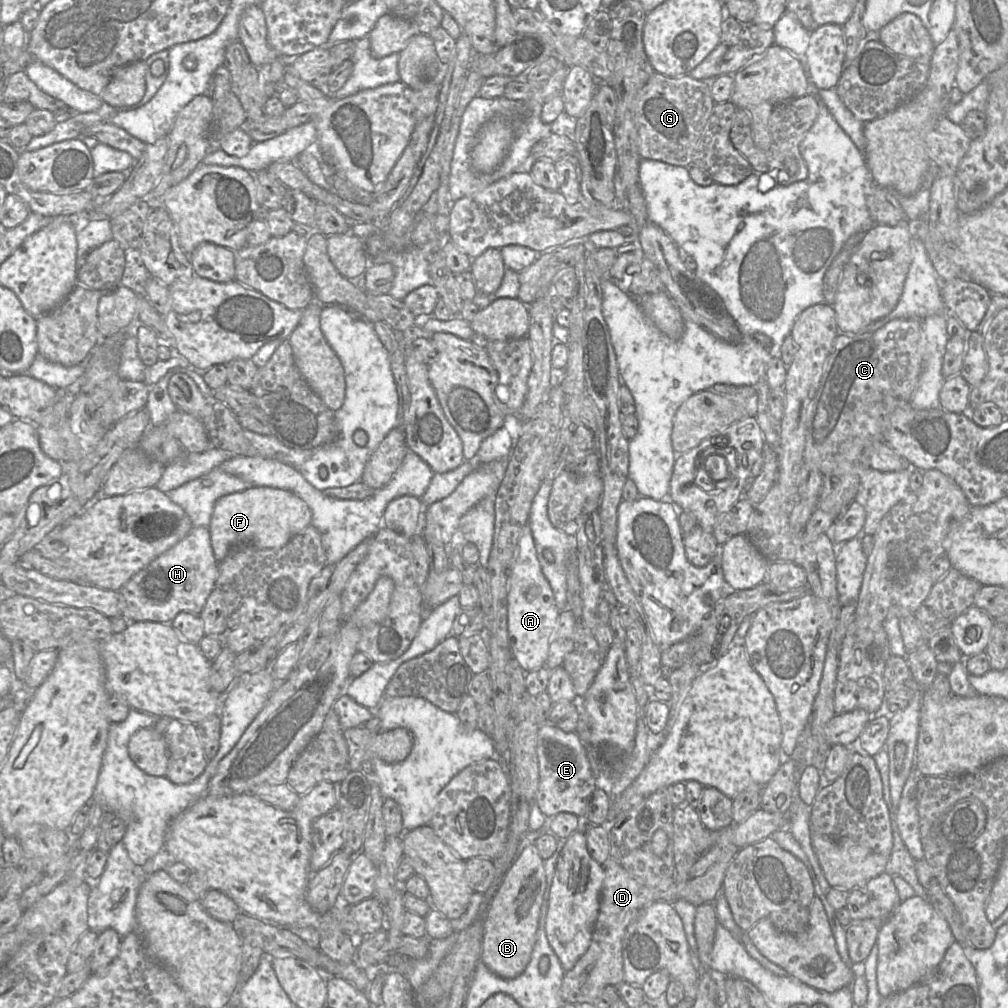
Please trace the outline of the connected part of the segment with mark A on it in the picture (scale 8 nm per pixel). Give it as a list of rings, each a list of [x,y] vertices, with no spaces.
[[[527,524],[523,528],[519,539],[508,592],[508,633],[510,647],[513,657],[526,673],[545,667],[550,647],[550,637],[555,630],[560,612],[556,605],[551,586],[542,572],[533,534],[529,524]]]

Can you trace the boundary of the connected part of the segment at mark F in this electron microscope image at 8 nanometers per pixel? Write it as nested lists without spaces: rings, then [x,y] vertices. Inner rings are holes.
[[[251,486],[218,499],[208,528],[214,556],[220,563],[230,549],[240,543],[250,543],[262,549],[279,549],[311,525],[311,521],[310,508],[292,492]]]

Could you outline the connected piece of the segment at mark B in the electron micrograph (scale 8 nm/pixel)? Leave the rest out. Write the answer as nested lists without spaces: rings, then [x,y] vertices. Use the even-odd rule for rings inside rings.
[[[535,844],[526,847],[504,875],[484,914],[481,961],[503,979],[514,979],[526,969],[537,938],[546,888],[544,860]]]

